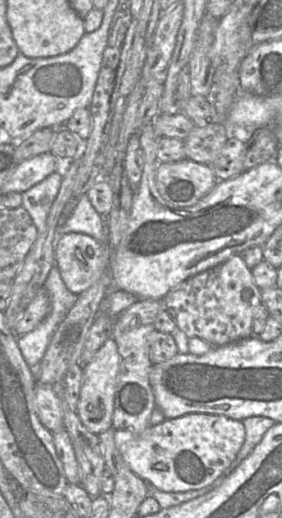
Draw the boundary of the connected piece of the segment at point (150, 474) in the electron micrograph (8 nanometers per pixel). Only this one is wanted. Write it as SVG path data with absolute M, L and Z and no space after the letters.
M189 413L151 425L142 434L116 429L115 445L130 469L153 489L186 492L212 484L235 460L246 437L242 420L224 415Z

